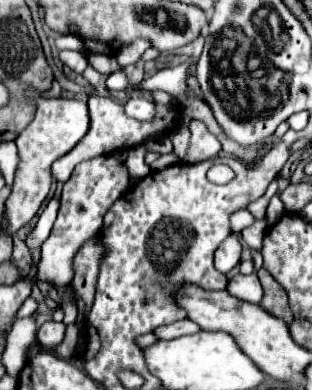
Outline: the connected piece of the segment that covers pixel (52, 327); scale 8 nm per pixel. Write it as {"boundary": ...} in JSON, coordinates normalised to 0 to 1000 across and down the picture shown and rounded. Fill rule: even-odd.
{"boundary":[[[144,826],[125,851],[119,851],[119,872],[131,887],[144,887],[151,897],[170,897],[176,887],[189,887],[208,867],[208,831],[202,826]]]}

